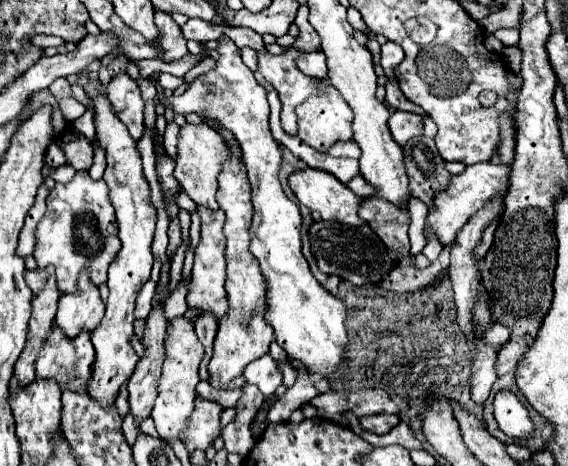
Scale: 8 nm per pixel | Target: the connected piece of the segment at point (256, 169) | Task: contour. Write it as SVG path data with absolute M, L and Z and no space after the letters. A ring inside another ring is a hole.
M228 37L218 39L218 53L216 67L198 75L184 95L166 98L164 107L182 115L206 113L226 125L238 139L252 185L254 217L250 225L250 251L258 259L262 275L268 279L268 323L274 327L276 341L290 359L302 361L310 373L330 377L342 369L344 345L348 343L344 327L346 307L314 279L302 255L302 217L300 209L284 195L278 181L282 153L268 127L266 91L258 85L254 73L242 63L240 49Z

